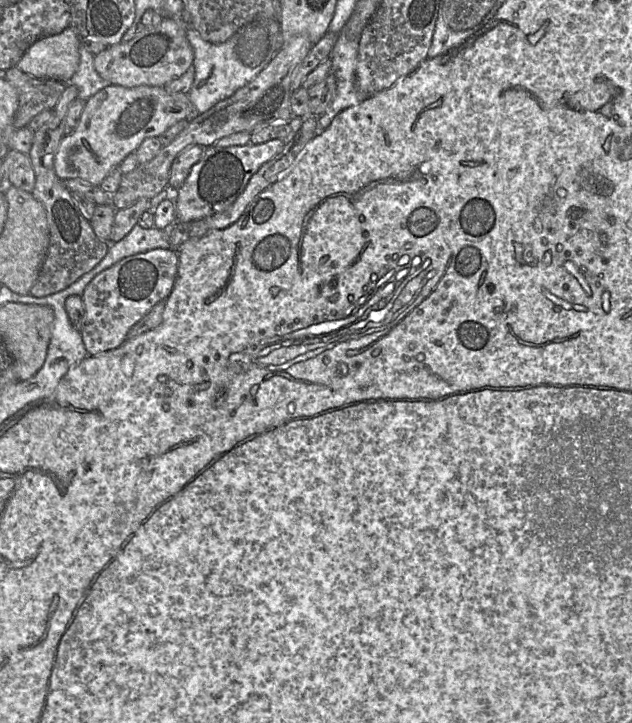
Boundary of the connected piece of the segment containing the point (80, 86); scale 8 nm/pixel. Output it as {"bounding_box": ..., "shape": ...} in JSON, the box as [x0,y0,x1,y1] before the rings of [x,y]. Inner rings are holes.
{"bounding_box":[66,44,111,101],"shape":[[[82,44],[79,47],[80,62],[75,74],[67,81],[66,85],[74,85],[78,89],[78,99],[86,101],[102,90],[111,85],[109,81],[103,79],[94,68],[94,56],[87,51]]]}

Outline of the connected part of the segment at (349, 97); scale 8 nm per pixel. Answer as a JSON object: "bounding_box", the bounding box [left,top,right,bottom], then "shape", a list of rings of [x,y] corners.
{"bounding_box":[319,32,370,133],"shape":[[[339,32],[338,40],[330,54],[331,72],[336,78],[335,98],[326,111],[319,116],[319,132],[322,133],[341,111],[360,104],[370,96],[362,94],[356,85],[358,47],[361,35]]]}

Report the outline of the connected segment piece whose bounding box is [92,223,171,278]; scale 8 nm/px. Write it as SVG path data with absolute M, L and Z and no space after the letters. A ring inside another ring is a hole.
M137 223L124 238L110 243L107 254L95 266L92 277L94 278L124 258L156 248L168 249L170 247L167 230L160 230L154 226L144 229Z

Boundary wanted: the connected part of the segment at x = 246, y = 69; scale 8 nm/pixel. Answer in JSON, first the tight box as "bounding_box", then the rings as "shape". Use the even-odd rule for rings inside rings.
{"bounding_box":[187,17,282,114],"shape":[[[255,17],[241,27],[230,39],[221,44],[203,40],[199,33],[187,26],[187,39],[193,49],[194,82],[188,97],[197,114],[204,113],[218,102],[232,96],[249,84],[282,47],[280,23],[277,17]]]}

